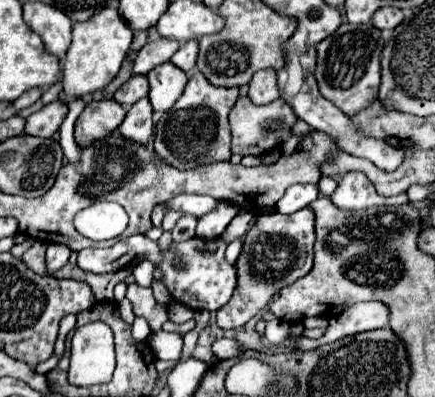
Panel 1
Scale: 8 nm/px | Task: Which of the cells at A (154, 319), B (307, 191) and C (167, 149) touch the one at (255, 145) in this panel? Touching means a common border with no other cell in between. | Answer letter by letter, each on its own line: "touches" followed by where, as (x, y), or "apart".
A: apart
B: apart
C: touches (230, 127)

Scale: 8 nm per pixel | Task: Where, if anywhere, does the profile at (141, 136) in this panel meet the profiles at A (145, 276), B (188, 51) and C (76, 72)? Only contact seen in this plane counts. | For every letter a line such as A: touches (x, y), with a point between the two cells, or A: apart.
A: apart
B: apart
C: apart

